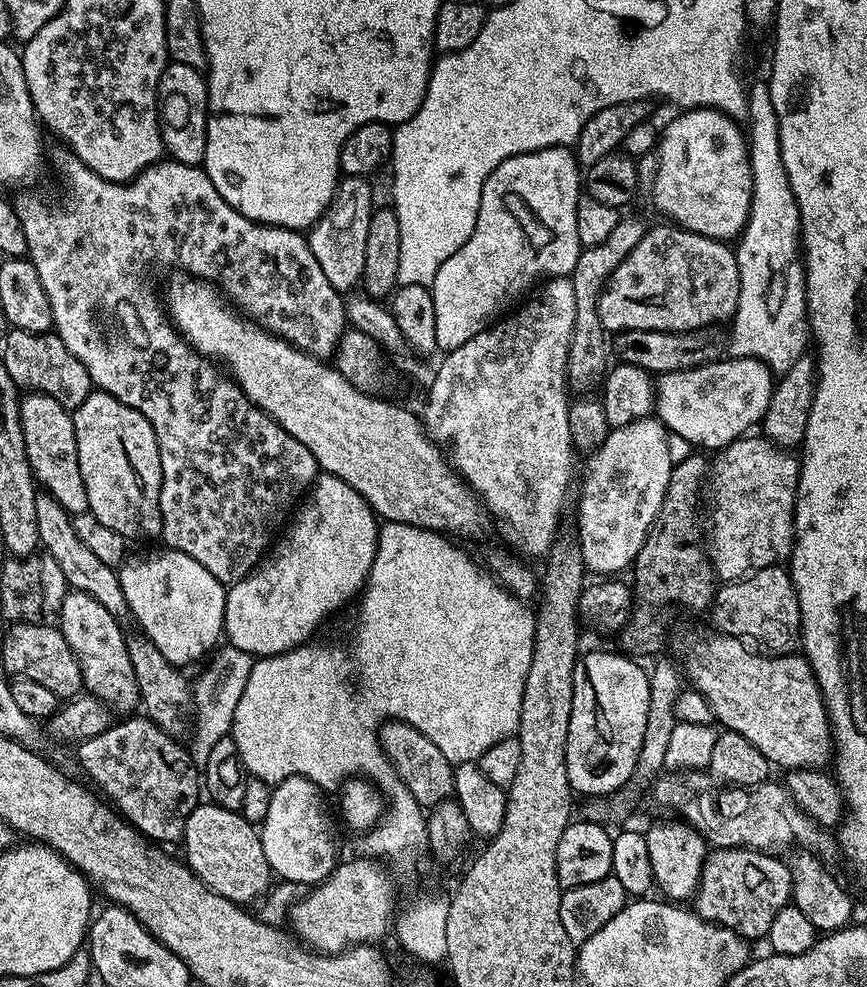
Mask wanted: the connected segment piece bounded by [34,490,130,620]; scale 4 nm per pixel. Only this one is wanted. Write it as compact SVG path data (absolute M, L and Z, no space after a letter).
M40 490L36 494L34 514L38 519L41 547L45 549L47 555L57 559L58 566L61 567L62 574L65 575L69 587L73 591L90 594L96 602L100 602L102 606L106 607L110 614L114 614L116 619L124 620L128 618L130 613L125 594L122 592L119 573L115 569L106 566L104 562L99 561L83 545L77 531L74 530L71 513L67 512L51 494Z

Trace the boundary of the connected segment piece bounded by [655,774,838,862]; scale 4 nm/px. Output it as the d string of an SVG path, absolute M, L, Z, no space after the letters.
M664 774L659 777L655 781L656 784L656 800L658 803L661 804L664 808L673 808L674 811L677 812L679 819L683 821L683 823L689 824L692 829L699 834L700 836L704 837L705 841L713 849L718 848L753 848L756 852L767 852L769 854L780 854L783 853L783 848L788 848L787 850L803 850L806 852L811 852L813 856L816 856L821 862L829 862L828 860L832 860L835 856L838 856L838 840L835 835L829 829L820 827L819 824L816 824L814 821L811 820L808 815L803 812L799 806L796 805L794 800L790 798L790 794L788 793L787 788L784 787L783 783L776 782L776 784L772 784L773 782L765 782L762 784L755 784L752 788L734 788L731 786L712 786L716 788L704 788L704 784L700 780L684 780L688 779L685 778L683 775L680 774Z

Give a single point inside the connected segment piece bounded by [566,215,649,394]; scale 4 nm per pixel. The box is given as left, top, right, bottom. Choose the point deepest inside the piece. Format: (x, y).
(587, 358)

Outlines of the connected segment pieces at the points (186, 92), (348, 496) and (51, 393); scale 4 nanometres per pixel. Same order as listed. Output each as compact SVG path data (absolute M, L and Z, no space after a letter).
M169 62L158 82L156 102L160 109L160 133L165 153L180 164L203 165L208 141L208 82L205 73L194 66Z
M317 475L279 539L269 547L266 555L251 572L247 572L240 581L227 589L224 597L223 631L227 643L240 651L248 652L253 658L280 656L291 648L309 643L315 637L312 635L315 634L316 627L331 612L338 611L352 599L355 601L363 593L374 566L379 533L380 524L376 513L368 505L366 498L358 490L354 490L354 486L342 482L342 478L337 476Z
M9 327L4 336L4 356L2 362L10 374L17 389L29 393L40 392L59 402L63 408L74 410L86 402L86 398L94 391L94 385L86 366L66 350L66 342L62 338L47 332L31 332L21 328Z

